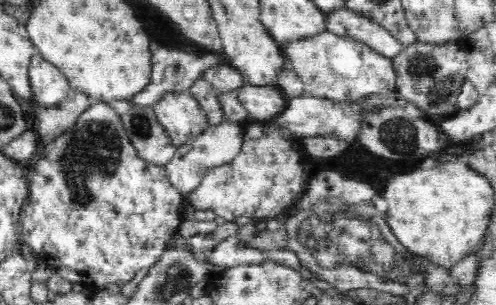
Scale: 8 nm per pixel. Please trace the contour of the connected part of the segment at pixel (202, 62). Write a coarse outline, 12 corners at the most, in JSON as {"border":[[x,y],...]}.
{"border":[[159,48],[150,82],[132,98],[153,107],[165,94],[186,92],[200,72],[228,60]]}

